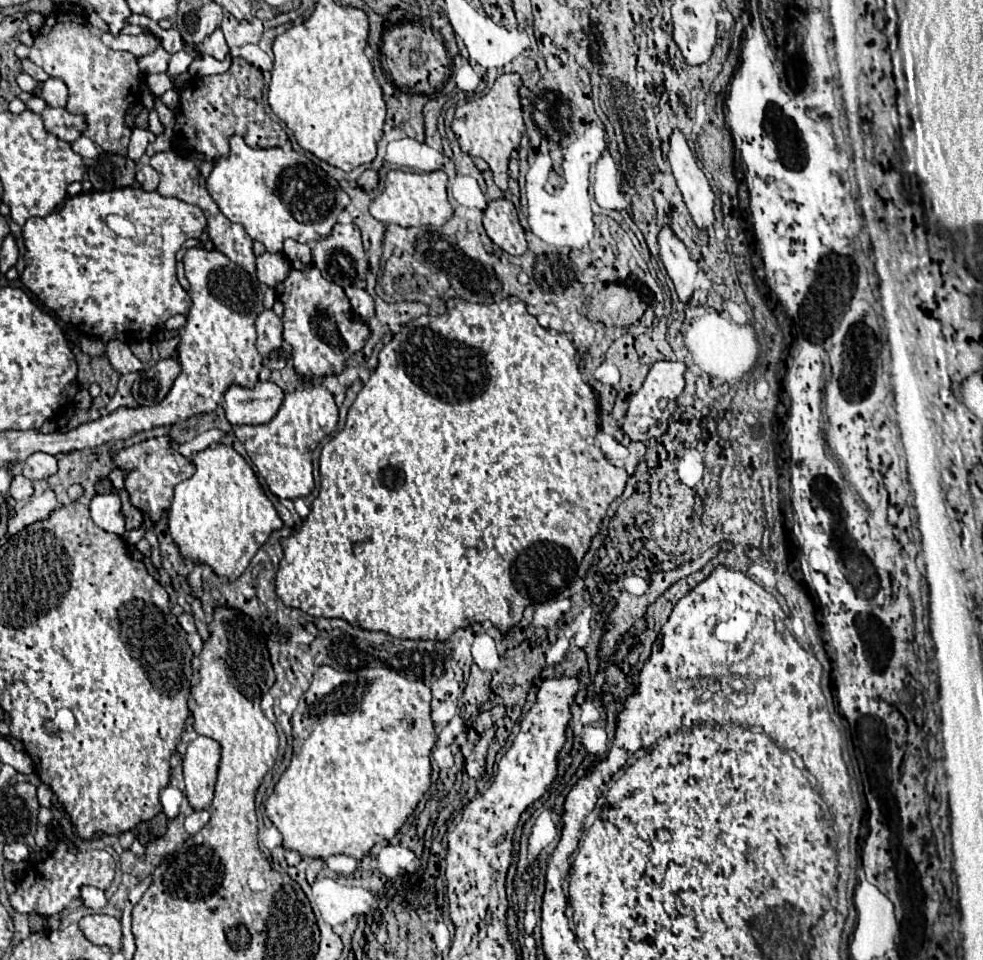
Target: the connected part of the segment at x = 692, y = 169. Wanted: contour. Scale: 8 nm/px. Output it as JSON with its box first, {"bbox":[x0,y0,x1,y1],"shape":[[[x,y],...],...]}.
{"bbox":[668,131,716,229],"shape":[[[674,131],[670,137],[670,153],[668,153],[672,173],[676,183],[684,195],[684,203],[696,223],[698,229],[708,229],[714,223],[714,201],[716,195],[696,163],[694,153],[690,151],[684,135]]]}

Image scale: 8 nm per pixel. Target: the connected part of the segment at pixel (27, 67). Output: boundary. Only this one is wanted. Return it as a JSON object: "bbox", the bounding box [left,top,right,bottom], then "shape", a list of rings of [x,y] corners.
{"bbox":[22,59,48,83],"shape":[[[24,59],[24,61],[22,61],[22,69],[24,69],[30,77],[34,77],[36,81],[40,81],[40,83],[44,83],[44,79],[48,79],[48,75],[46,75],[38,65],[34,65],[30,59]]]}

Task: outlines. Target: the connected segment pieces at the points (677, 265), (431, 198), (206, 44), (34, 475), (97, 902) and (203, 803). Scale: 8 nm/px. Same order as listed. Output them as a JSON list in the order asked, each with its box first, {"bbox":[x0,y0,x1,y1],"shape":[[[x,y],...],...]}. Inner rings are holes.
[{"bbox":[658,225,698,301],"shape":[[[664,225],[658,233],[658,247],[660,247],[660,259],[674,281],[676,293],[680,301],[688,301],[694,293],[694,279],[698,273],[696,263],[690,259],[686,245],[674,235],[674,231]]]},{"bbox":[370,171,454,227],"shape":[[[390,171],[386,177],[386,187],[380,197],[370,205],[370,213],[382,223],[394,223],[400,227],[420,227],[420,225],[444,225],[454,209],[446,195],[448,177],[444,171],[432,173],[410,173],[410,171]]]},{"bbox":[198,29,228,61],"shape":[[[216,29],[212,35],[208,35],[200,45],[198,45],[200,53],[204,55],[212,55],[214,59],[222,61],[228,55],[228,45],[224,41],[224,33],[220,29]]]},{"bbox":[24,453,58,479],"shape":[[[32,453],[24,461],[24,477],[28,479],[48,479],[58,471],[56,467],[56,457],[48,453]]]},{"bbox":[80,887,106,911],"shape":[[[80,887],[80,895],[84,899],[84,905],[94,909],[94,911],[100,911],[104,905],[106,905],[106,895],[102,889],[96,889],[96,887]]]},{"bbox":[184,735,220,809],"shape":[[[198,735],[188,743],[188,751],[184,755],[184,783],[186,797],[190,805],[200,809],[210,809],[216,785],[216,773],[220,763],[220,743]]]}]

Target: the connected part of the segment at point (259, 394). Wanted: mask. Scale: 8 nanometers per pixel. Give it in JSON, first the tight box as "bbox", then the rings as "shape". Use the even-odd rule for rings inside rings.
{"bbox":[224,381,282,425],"shape":[[[258,381],[254,389],[232,385],[224,393],[224,411],[232,425],[262,425],[276,415],[282,399],[282,389],[272,381]]]}

